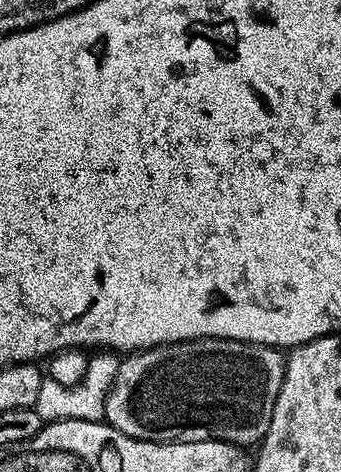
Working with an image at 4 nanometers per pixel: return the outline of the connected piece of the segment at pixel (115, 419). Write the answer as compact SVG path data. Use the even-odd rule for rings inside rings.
M207 338L206 340L180 340L178 344L161 344L158 348L144 348L141 352L134 352L126 355L121 360L119 370L115 374L113 379L113 385L109 387L109 393L107 394L107 402L105 403L105 419L104 423L110 424L115 430L119 430L123 434L127 434L131 438L136 440L150 440L156 444L172 444L173 441L179 442L203 442L204 440L225 440L228 444L239 444L242 446L250 446L249 444L256 445L258 442L265 439L267 430L271 426L271 414L275 410L275 398L279 398L279 390L283 386L283 378L285 377L285 362L287 356L280 348L268 348L265 344L244 344L238 340L216 340L215 338Z

